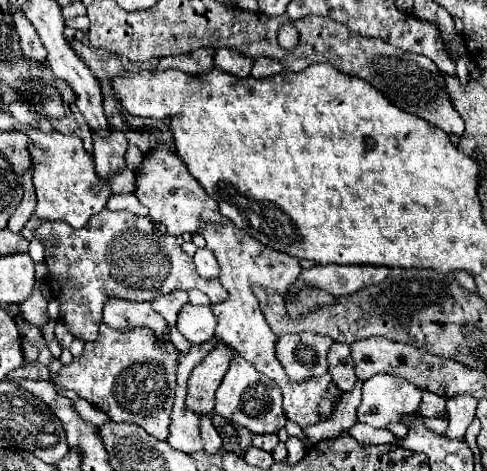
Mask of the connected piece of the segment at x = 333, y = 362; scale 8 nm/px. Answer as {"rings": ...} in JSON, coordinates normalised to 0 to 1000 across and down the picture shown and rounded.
{"rings":[[[690,726],[674,743],[674,790],[702,832],[715,832],[727,824],[731,798],[727,798],[727,777],[719,764],[719,735],[715,730]]]}

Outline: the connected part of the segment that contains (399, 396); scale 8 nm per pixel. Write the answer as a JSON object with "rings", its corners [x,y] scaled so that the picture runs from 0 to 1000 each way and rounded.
{"rings":[[[772,794],[760,807],[752,807],[743,820],[743,858],[735,862],[735,896],[760,900],[768,909],[789,909],[801,896],[821,896],[825,879],[858,870],[862,841],[867,828],[842,815],[838,807],[801,794]]]}

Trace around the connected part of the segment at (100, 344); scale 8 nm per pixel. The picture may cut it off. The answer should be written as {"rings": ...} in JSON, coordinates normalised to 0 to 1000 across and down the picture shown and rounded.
{"rings":[[[205,688],[201,722],[172,730],[172,752],[127,781],[127,798],[107,798],[107,811],[160,832],[197,866],[214,870],[234,896],[275,896],[308,926],[341,934],[349,913],[349,875],[357,862],[366,747],[353,730],[324,730],[300,696],[275,705],[242,705]]]}

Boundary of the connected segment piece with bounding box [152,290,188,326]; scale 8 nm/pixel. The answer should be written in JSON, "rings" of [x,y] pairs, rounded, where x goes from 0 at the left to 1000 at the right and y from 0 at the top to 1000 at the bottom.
{"rings":[[[366,616],[366,620],[353,620],[349,628],[324,628],[324,637],[312,641],[312,654],[329,662],[349,692],[357,692],[378,645],[386,645],[386,624]]]}

